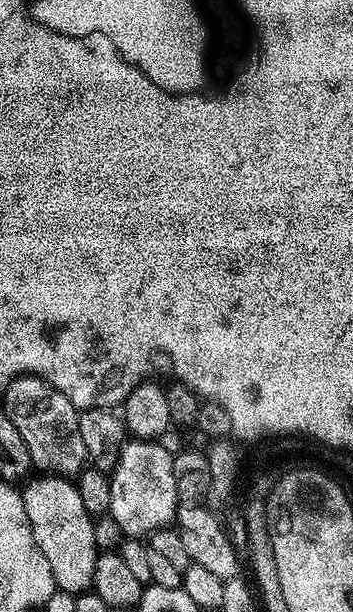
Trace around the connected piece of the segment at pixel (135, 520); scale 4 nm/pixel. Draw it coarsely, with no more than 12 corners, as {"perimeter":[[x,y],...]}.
{"perimeter":[[125,442],[108,515],[126,537],[171,528],[181,506],[173,452]]}

